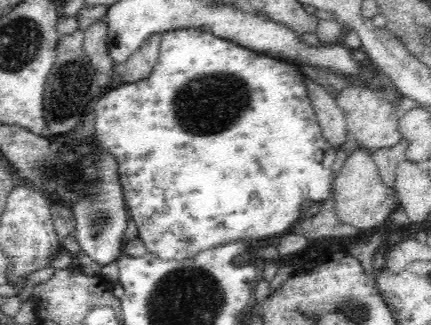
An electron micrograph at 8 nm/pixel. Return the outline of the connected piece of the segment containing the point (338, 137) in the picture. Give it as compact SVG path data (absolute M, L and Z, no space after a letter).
M306 76L306 82L308 82L308 96L316 112L316 118L322 126L324 138L328 140L332 150L336 150L346 142L346 136L350 136L346 112L338 108L336 98L330 96L328 90L324 90L320 84L312 82L308 76Z

